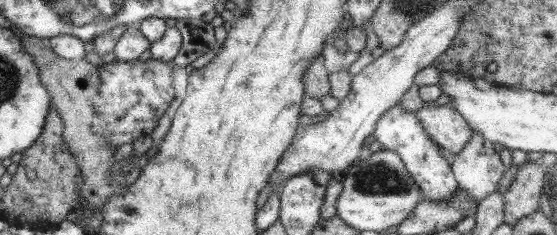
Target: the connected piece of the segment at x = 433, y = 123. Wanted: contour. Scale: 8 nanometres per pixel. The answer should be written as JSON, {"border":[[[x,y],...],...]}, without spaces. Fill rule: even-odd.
{"border":[[[450,102],[441,106],[426,106],[417,111],[423,130],[449,156],[462,152],[473,136],[472,128]]]}

